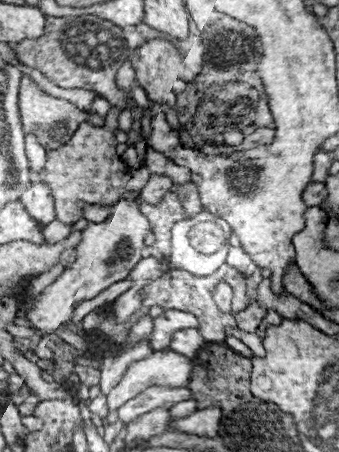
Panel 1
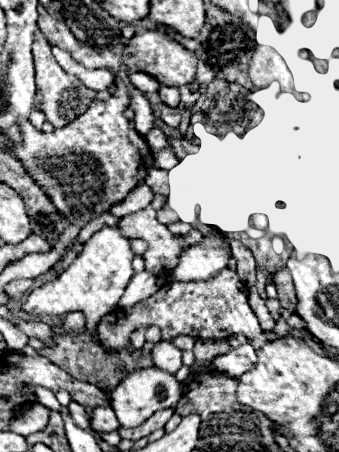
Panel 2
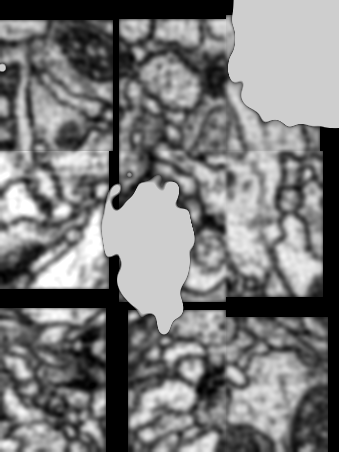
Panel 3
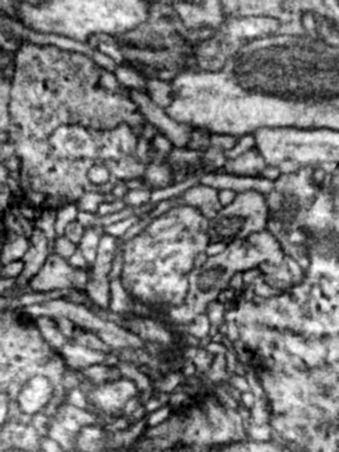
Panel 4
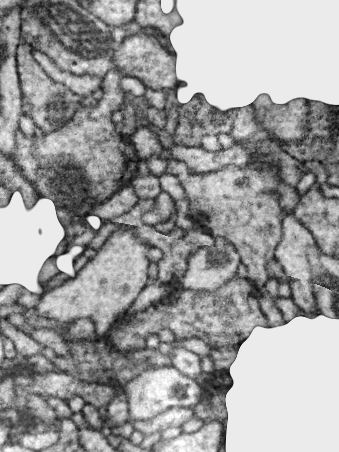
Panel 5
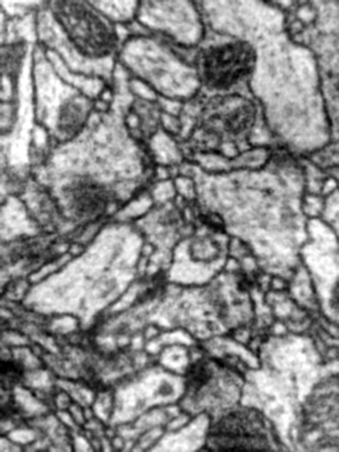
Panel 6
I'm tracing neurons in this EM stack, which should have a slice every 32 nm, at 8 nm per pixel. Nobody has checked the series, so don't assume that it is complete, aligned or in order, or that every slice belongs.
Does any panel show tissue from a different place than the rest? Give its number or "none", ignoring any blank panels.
4

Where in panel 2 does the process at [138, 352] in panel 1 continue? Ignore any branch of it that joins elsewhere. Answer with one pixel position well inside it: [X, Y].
[105, 421]

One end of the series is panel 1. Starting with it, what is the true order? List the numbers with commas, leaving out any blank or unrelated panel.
1, 3, 6, 5, 2

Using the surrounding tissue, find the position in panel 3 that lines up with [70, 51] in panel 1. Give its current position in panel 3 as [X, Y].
[75, 58]

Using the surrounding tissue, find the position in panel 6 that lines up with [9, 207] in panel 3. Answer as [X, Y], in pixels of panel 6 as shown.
[8, 224]

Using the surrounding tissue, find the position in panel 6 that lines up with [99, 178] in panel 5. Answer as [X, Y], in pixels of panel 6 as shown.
[119, 185]

